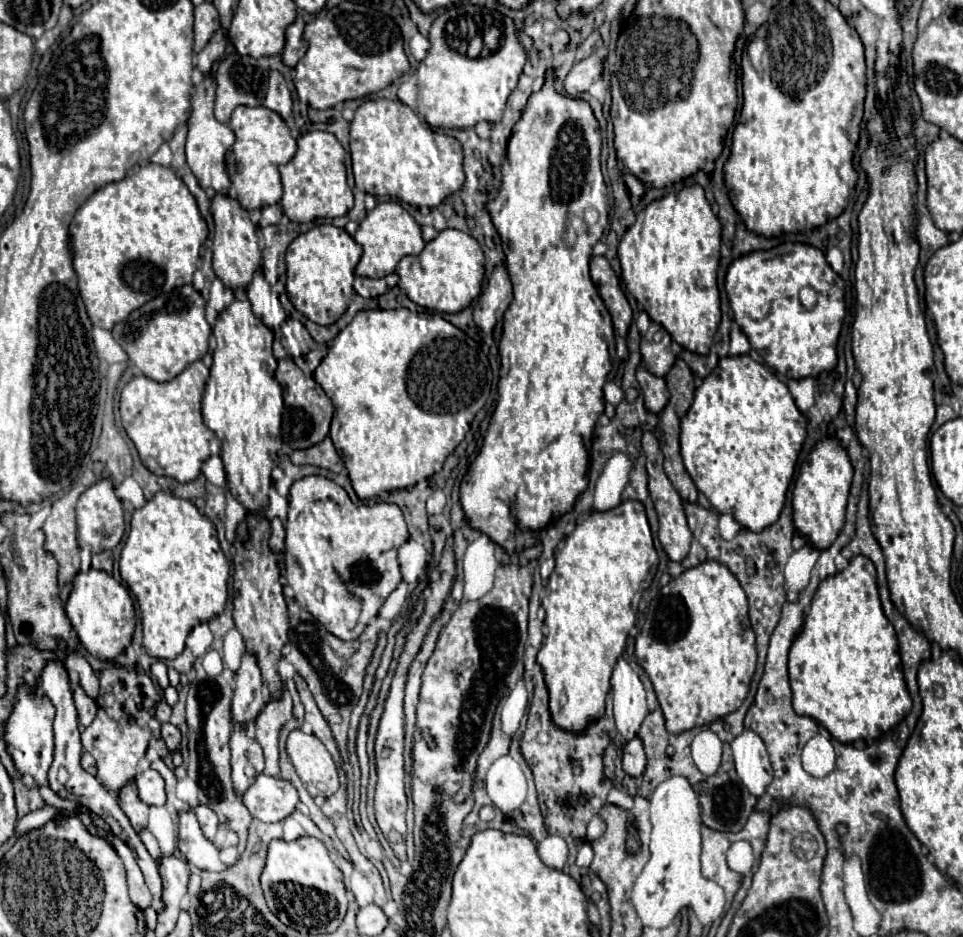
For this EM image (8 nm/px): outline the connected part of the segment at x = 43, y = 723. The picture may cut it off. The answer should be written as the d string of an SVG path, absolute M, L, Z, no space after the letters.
M19 686L15 710L7 722L5 742L15 760L17 770L23 776L35 778L35 786L47 786L47 770L53 760L53 706L45 696L29 692L25 686Z

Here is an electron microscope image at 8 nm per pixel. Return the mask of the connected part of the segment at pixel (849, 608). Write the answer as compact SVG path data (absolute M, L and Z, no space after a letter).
M855 556L843 572L825 578L805 612L803 630L789 652L789 678L795 712L821 722L841 744L879 740L911 712L911 698L903 678L895 630L883 612L875 580L875 566L865 556Z

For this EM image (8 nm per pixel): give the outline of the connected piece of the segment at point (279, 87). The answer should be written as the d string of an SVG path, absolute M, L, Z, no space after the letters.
M271 72L269 76L269 88L263 106L277 112L283 120L291 116L291 92L287 88L285 78L279 72Z

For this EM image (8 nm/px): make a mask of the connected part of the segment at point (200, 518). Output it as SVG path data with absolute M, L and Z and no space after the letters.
M157 492L141 510L133 512L119 570L141 608L143 646L149 656L159 660L179 656L193 626L219 616L227 602L231 568L219 546L215 524L191 500L167 492Z

